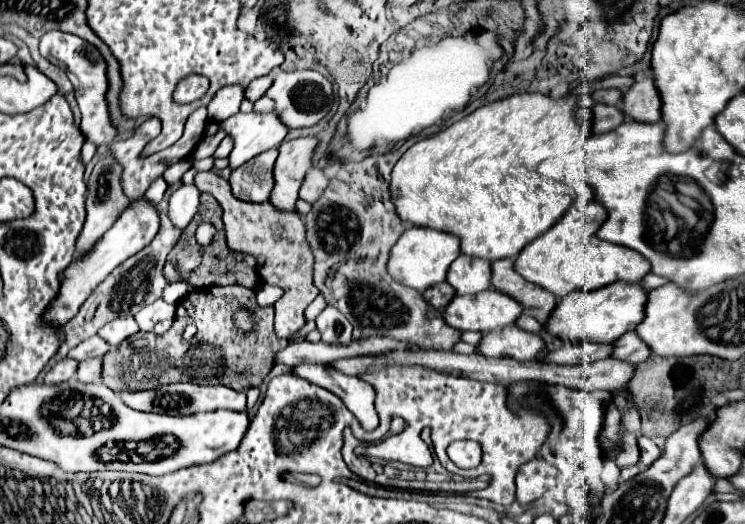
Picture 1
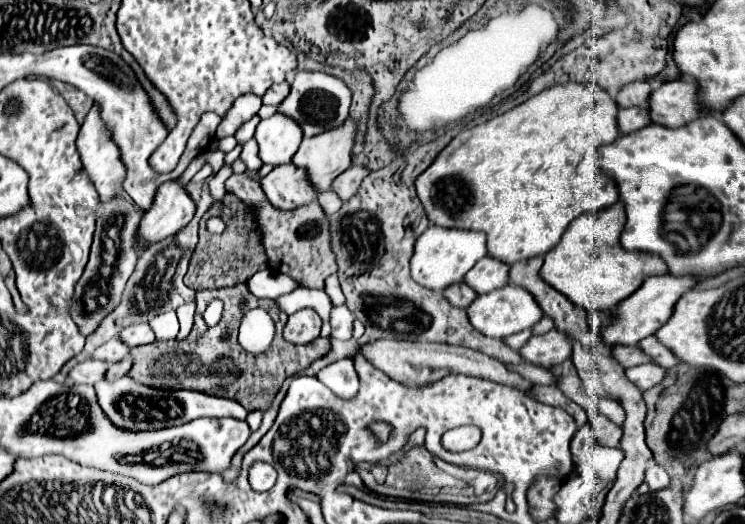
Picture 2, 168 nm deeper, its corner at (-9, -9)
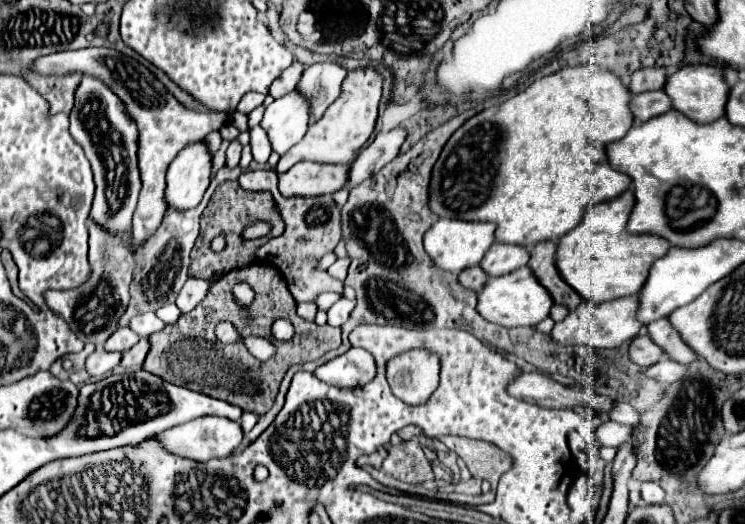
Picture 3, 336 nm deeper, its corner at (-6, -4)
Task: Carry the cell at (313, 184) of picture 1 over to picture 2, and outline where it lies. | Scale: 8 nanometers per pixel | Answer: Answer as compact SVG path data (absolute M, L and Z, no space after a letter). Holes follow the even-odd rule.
M352 165L348 171L344 171L340 177L336 177L332 187L340 195L342 201L348 201L350 197L356 195L356 191L360 189L360 183L366 175L370 175L370 169L366 169L364 165Z

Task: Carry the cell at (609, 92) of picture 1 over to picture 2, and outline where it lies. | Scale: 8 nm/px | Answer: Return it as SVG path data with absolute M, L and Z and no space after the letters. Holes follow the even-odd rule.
M634 81L622 87L622 91L616 95L616 101L620 107L632 107L632 105L644 105L650 97L650 83L648 81Z

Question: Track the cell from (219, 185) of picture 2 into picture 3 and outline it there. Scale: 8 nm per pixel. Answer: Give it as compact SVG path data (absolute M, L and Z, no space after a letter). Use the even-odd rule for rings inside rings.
M233 140L233 142L229 144L229 148L227 148L227 162L225 162L225 166L231 168L231 170L237 168L239 158L241 158L241 144L239 144L237 140Z

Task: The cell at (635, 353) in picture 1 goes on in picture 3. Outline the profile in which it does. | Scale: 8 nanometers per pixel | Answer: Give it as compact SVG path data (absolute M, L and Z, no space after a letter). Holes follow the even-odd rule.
M663 318L663 320L655 320L647 326L647 334L649 338L675 362L681 362L681 364L689 364L697 358L697 354L679 338L679 334L671 328L669 320Z

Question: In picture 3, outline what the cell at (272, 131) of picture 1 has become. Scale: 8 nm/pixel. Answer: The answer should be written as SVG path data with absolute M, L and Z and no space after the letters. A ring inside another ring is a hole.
M291 92L277 98L267 106L261 126L265 128L273 152L283 156L293 144L297 144L307 132L307 100L299 92Z

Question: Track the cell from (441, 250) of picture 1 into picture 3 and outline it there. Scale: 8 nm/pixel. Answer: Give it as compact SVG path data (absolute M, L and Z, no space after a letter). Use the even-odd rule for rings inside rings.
M439 218L423 236L423 248L433 260L433 264L445 272L461 272L463 268L477 266L489 246L493 244L493 232L495 226L489 222L461 222L461 220L449 220Z

